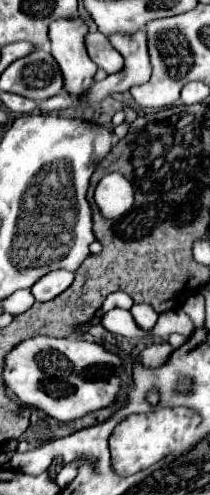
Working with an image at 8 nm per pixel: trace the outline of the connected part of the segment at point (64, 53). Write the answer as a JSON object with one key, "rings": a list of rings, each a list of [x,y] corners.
{"rings":[[[79,16],[57,18],[49,24],[51,54],[63,72],[65,92],[69,92],[73,98],[79,98],[83,92],[87,92],[97,70],[97,64],[91,62],[85,50],[87,32],[89,28]]]}

